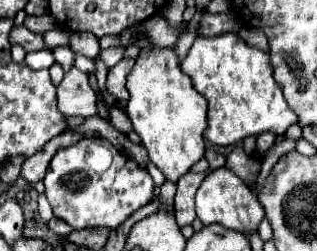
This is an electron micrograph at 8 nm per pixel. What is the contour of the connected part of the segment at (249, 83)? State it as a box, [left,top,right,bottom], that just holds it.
[181,33,299,145]

